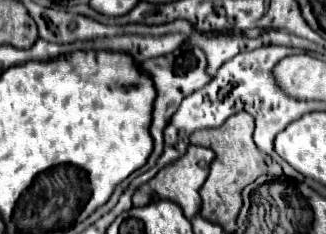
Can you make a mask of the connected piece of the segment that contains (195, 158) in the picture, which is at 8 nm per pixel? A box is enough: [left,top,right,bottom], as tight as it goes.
[132,146,214,218]

